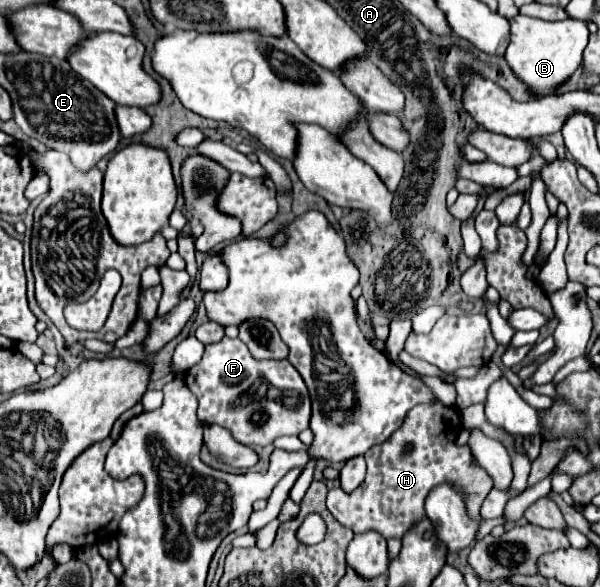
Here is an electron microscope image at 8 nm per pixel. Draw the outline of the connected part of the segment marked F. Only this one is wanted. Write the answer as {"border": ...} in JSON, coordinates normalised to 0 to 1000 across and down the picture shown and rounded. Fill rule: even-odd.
{"border":[[[373,574],[363,584],[343,588],[337,615],[313,629],[310,656],[330,676],[330,714],[343,724],[377,727],[403,758],[447,758],[467,741],[497,741],[513,727],[517,673],[500,635],[477,612],[423,612],[400,578]]]}

